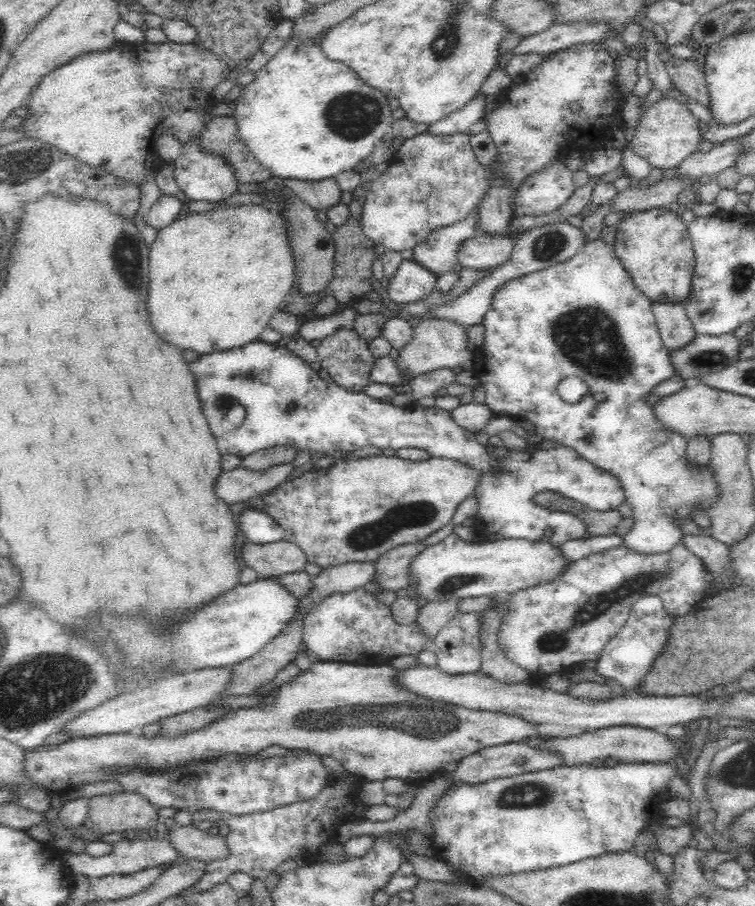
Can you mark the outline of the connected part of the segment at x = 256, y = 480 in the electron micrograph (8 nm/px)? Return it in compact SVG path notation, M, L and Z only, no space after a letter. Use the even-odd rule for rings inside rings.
M291 462L276 464L266 470L250 470L238 466L222 471L217 476L214 492L218 498L230 505L242 502L276 488L295 469Z

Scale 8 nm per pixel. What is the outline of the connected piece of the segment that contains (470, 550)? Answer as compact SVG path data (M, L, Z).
M451 533L444 540L429 545L424 552L420 552L420 555L412 560L407 573L411 576L409 584L414 588L414 594L419 600L428 603L444 600L444 598L478 598L478 596L516 593L519 590L554 580L566 567L569 567L570 563L572 562L562 555L561 547L554 547L554 544L550 544L545 539L534 542L508 538L494 540L494 542L474 543L464 541L458 535Z

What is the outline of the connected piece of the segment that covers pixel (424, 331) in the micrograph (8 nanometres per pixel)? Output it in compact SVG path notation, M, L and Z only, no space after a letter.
M430 318L415 321L414 340L399 350L400 354L396 358L395 365L401 372L409 374L412 379L424 372L432 372L440 368L453 369L458 366L465 370L472 370L476 351L467 349L466 328L459 322L444 319Z

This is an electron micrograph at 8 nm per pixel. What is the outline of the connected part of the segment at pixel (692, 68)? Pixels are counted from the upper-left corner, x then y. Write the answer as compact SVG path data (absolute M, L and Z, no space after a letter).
M671 55L665 65L675 88L688 95L690 99L709 108L708 87L696 60L677 58Z

